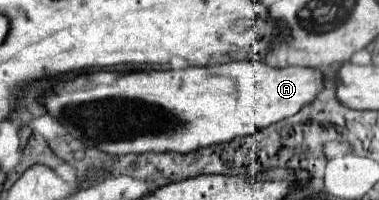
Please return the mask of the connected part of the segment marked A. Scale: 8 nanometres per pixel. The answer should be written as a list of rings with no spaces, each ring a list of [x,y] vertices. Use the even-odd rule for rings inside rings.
[[[226,62],[220,66],[204,66],[204,68],[184,68],[184,70],[138,70],[138,72],[108,72],[108,70],[100,70],[100,72],[92,72],[92,74],[82,74],[76,76],[72,82],[64,82],[58,88],[54,88],[52,94],[48,94],[42,102],[46,106],[46,110],[60,118],[60,122],[64,122],[64,126],[68,126],[68,132],[78,138],[80,142],[84,142],[88,148],[100,148],[102,152],[108,152],[112,156],[120,156],[120,154],[142,154],[142,152],[192,152],[204,146],[214,146],[214,144],[224,144],[230,142],[238,136],[248,136],[256,130],[262,130],[274,122],[280,122],[284,118],[294,116],[296,112],[300,112],[304,106],[308,106],[320,92],[324,90],[324,74],[316,68],[306,68],[306,66],[284,66],[284,68],[274,68],[266,62]]]

